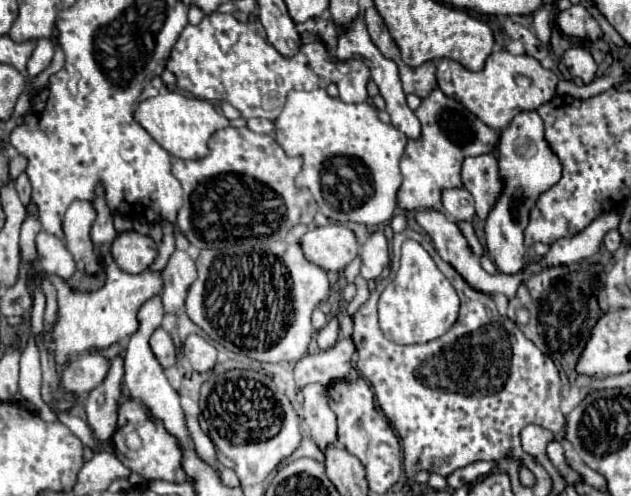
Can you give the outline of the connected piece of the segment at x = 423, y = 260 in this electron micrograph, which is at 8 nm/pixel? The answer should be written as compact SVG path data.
M404 241L400 269L394 281L382 291L378 301L380 329L384 335L398 345L428 343L442 337L456 321L460 309L460 299L452 283L436 267L428 251L418 241Z

